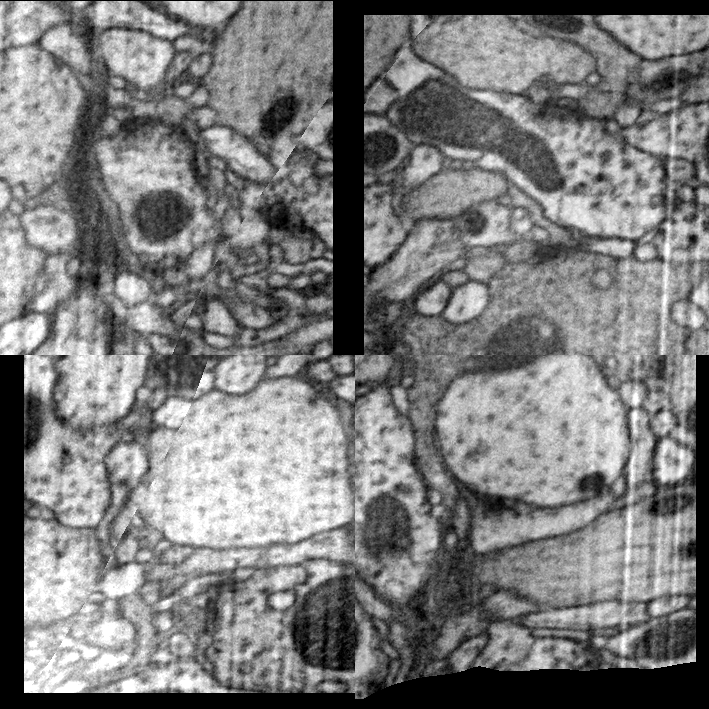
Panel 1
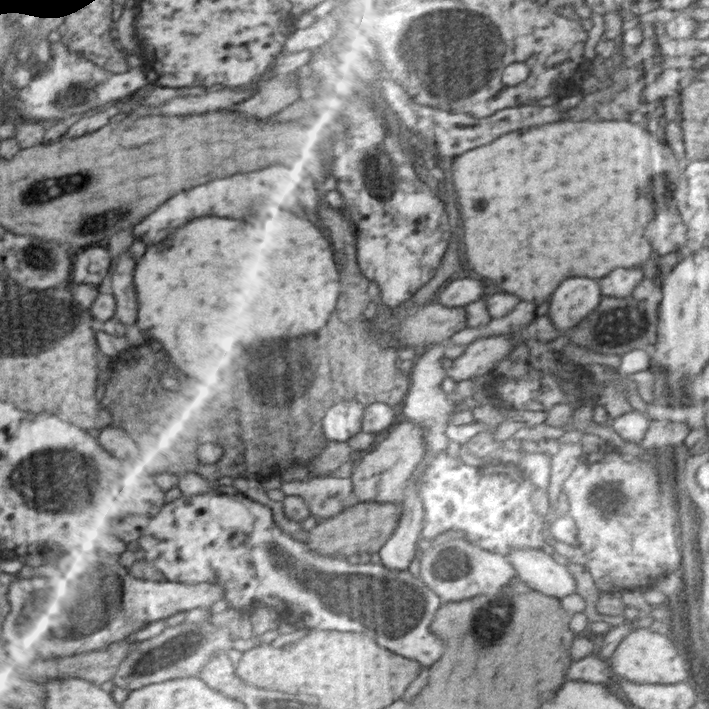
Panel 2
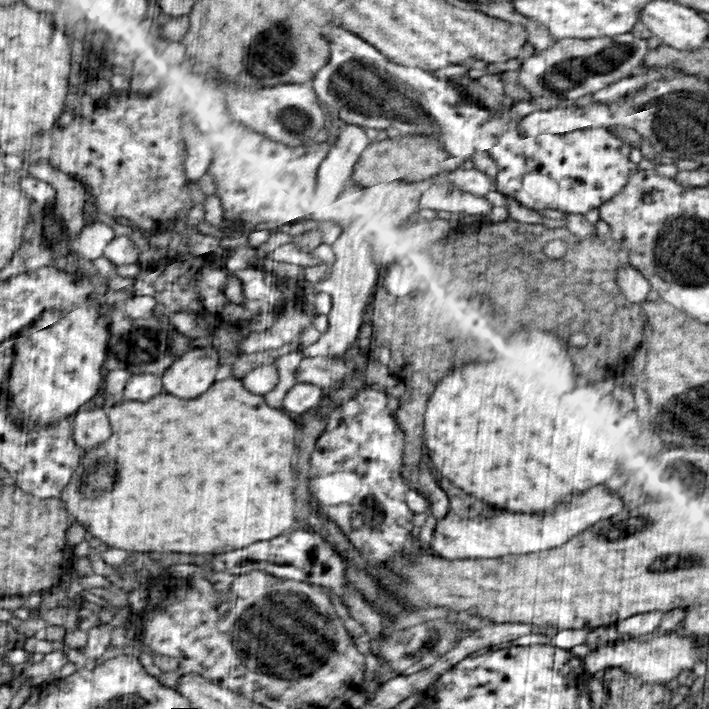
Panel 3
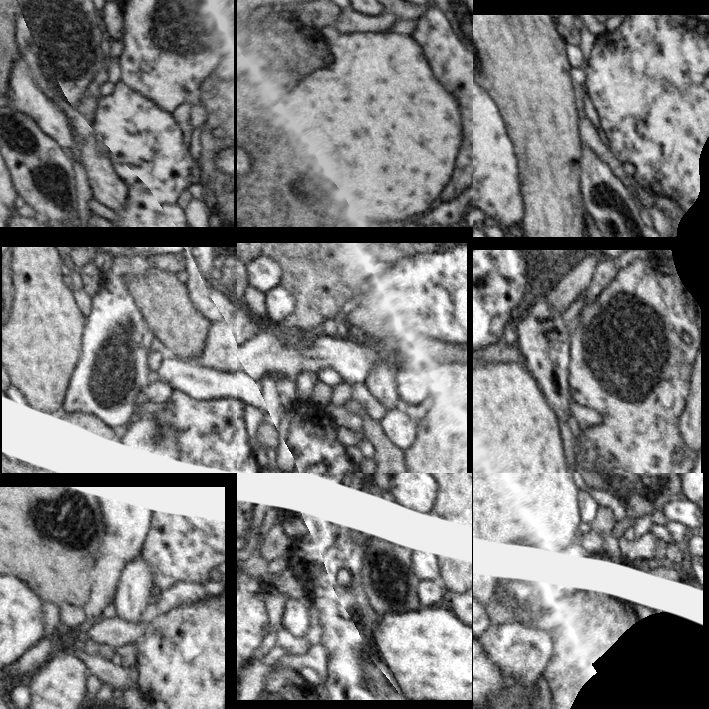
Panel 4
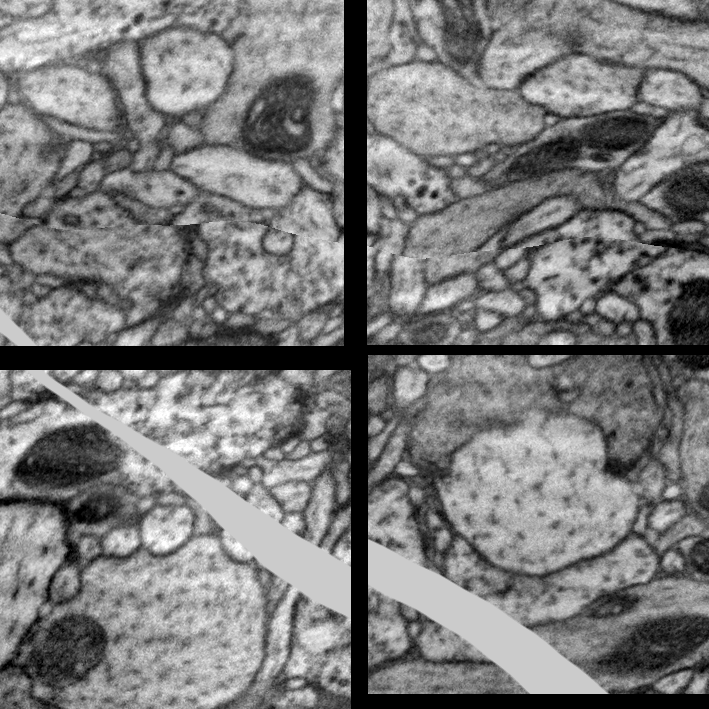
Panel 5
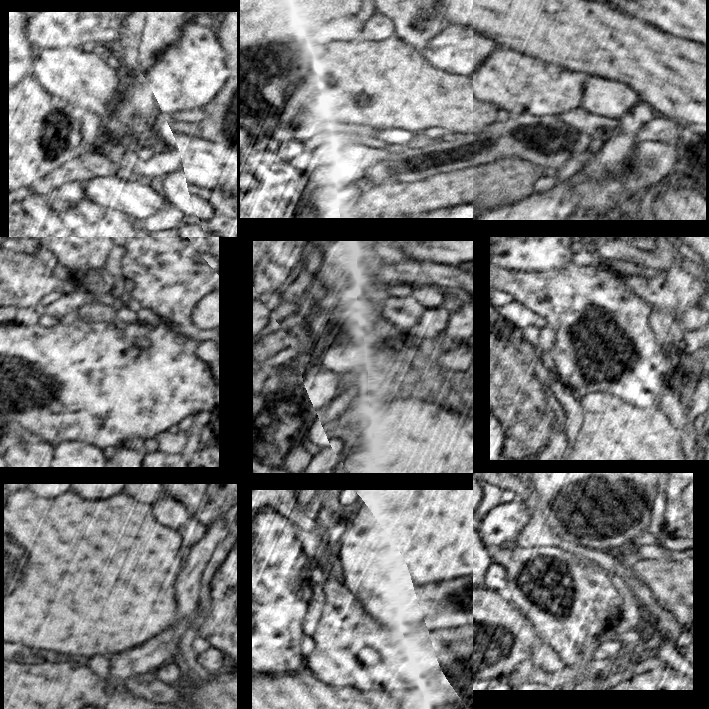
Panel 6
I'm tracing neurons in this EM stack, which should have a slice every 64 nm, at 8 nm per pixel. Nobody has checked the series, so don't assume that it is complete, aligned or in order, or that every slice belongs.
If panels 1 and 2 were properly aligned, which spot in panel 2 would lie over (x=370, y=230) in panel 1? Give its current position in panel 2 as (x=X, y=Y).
(x=445, y=482)

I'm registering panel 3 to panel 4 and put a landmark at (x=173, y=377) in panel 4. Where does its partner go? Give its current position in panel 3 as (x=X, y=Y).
(x=346, y=145)

